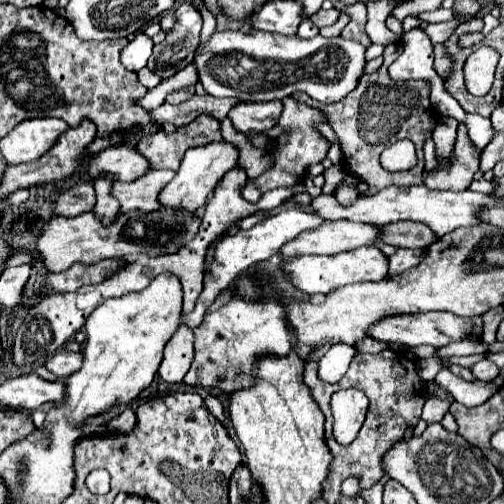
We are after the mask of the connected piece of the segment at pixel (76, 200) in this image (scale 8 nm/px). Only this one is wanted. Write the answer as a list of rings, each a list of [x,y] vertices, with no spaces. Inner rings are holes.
[[[79,183],[71,189],[61,191],[55,201],[55,213],[65,217],[75,217],[87,213],[95,207],[95,191],[91,183]]]

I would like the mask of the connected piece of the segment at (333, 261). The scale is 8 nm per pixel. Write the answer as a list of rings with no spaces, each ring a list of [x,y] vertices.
[[[369,245],[337,255],[303,255],[293,259],[291,263],[285,263],[283,271],[297,289],[309,295],[315,293],[327,295],[327,291],[335,291],[335,287],[345,287],[351,283],[365,283],[365,281],[381,281],[387,275],[387,265],[389,259],[385,257],[385,253],[379,247]]]

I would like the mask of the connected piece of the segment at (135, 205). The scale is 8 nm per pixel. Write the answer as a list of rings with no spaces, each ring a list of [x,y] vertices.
[[[149,171],[147,175],[131,181],[131,183],[113,183],[113,197],[121,203],[121,213],[141,209],[141,211],[155,211],[159,209],[159,191],[171,181],[175,173],[173,171]]]

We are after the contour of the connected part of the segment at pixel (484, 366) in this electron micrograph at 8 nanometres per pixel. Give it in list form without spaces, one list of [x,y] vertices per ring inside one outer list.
[[[483,359],[483,361],[475,363],[475,365],[471,367],[471,371],[473,371],[473,375],[475,375],[479,381],[493,381],[493,379],[499,375],[499,367],[497,367],[493,361],[489,361],[489,359]]]

